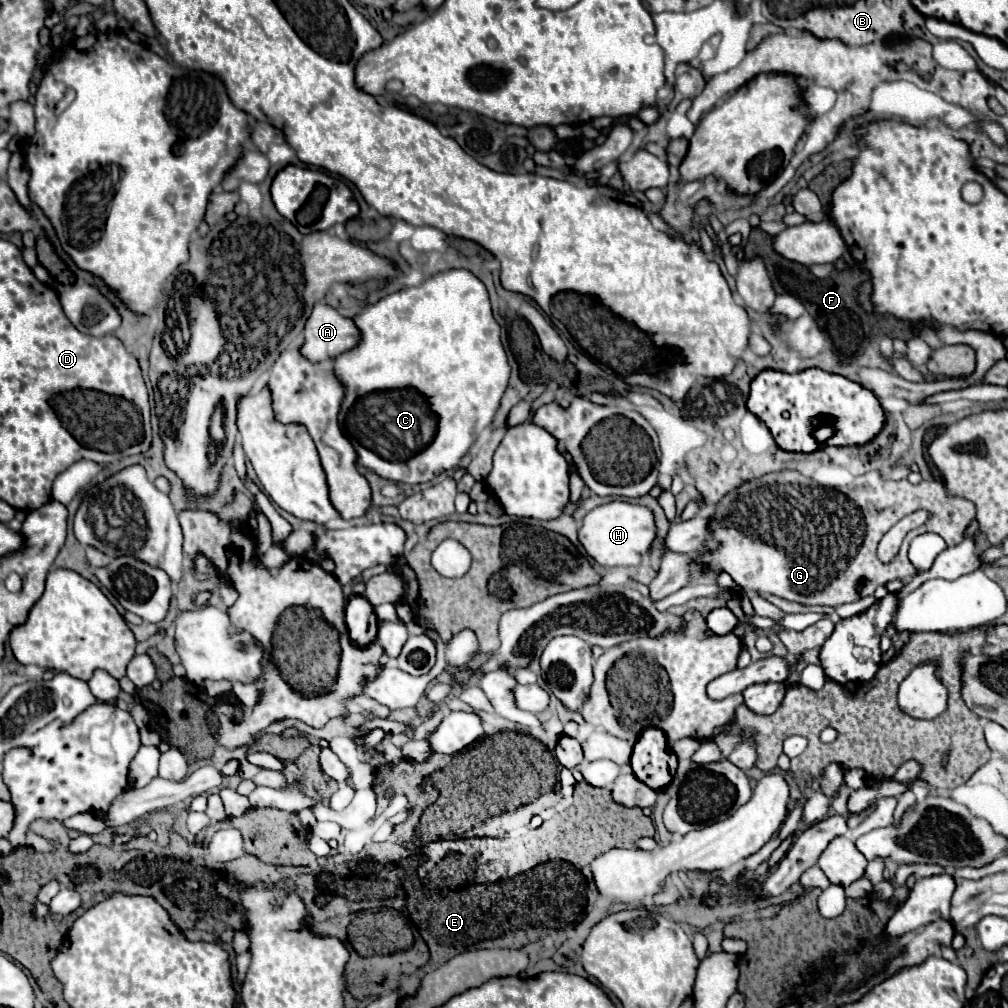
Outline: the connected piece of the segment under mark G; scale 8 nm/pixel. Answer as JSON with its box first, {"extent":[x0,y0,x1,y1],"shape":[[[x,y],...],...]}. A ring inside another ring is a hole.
{"extent":[694,470,976,606],"shape":[[[796,470],[770,472],[760,478],[748,480],[746,484],[728,492],[718,504],[714,504],[708,522],[712,544],[704,544],[694,554],[694,562],[704,566],[704,574],[712,572],[714,578],[718,578],[722,572],[730,574],[732,580],[744,590],[744,594],[768,592],[782,600],[798,602],[804,606],[838,606],[844,602],[854,602],[858,598],[864,598],[872,592],[872,588],[878,588],[890,580],[910,582],[918,574],[918,570],[912,568],[912,562],[908,560],[908,546],[912,538],[924,532],[934,532],[942,536],[948,546],[956,546],[964,540],[964,530],[974,520],[976,514],[972,502],[960,498],[948,498],[942,482],[938,480],[928,480],[914,486],[908,480],[898,480],[898,482],[882,480],[880,472],[868,472],[862,478],[858,478],[858,482],[864,482],[866,486],[854,490],[848,486],[844,486],[842,490],[822,488],[814,484],[812,478],[804,478]],[[916,510],[928,510],[932,512],[932,518],[924,526],[908,532],[892,564],[882,564],[876,558],[876,546],[882,534],[886,534],[900,518]],[[856,526],[864,526],[864,534],[856,534],[858,530]]]}

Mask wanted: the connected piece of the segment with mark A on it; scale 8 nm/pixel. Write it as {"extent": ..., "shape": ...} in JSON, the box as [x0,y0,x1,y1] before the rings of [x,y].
{"extent":[300,302,360,366],"shape":[[[316,302],[312,314],[304,326],[304,342],[300,346],[300,354],[322,366],[332,366],[332,360],[350,348],[356,346],[360,338],[358,328],[352,318],[342,316],[338,310]]]}

